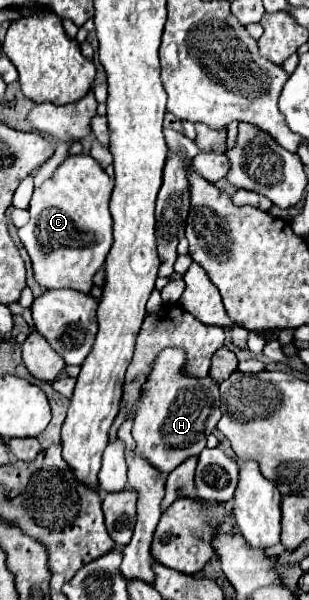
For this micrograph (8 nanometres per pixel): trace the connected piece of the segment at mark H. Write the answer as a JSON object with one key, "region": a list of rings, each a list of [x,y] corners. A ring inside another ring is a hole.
{"region":[[[165,348],[153,364],[133,424],[135,452],[149,460],[159,472],[173,472],[187,458],[197,456],[205,448],[205,436],[213,432],[221,418],[219,412],[219,384],[211,378],[189,378],[183,372],[185,352],[179,348]]]}

